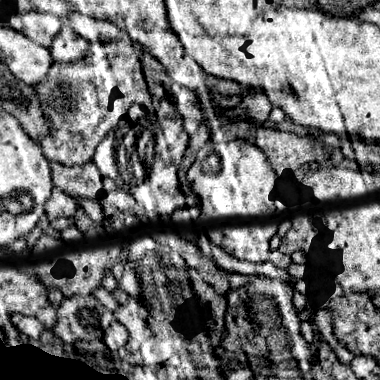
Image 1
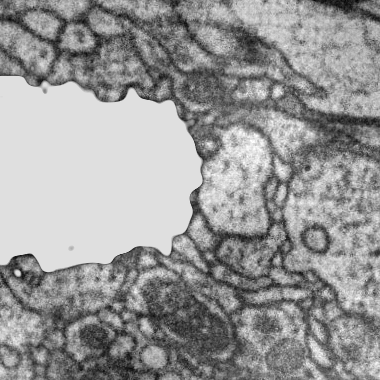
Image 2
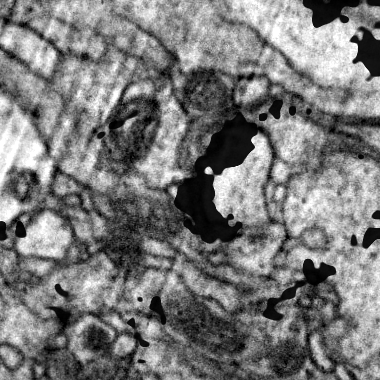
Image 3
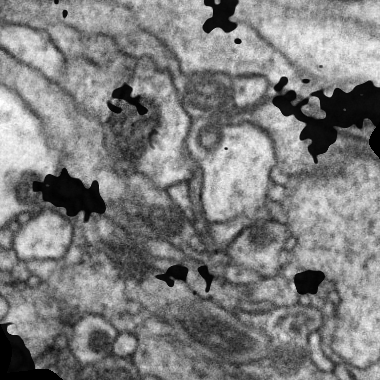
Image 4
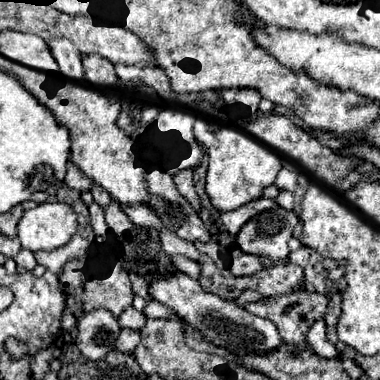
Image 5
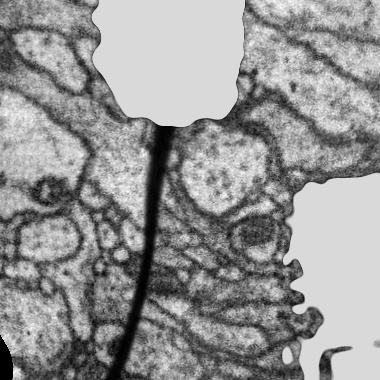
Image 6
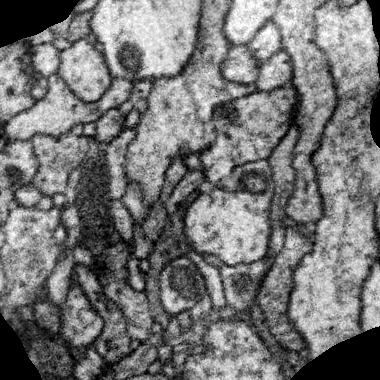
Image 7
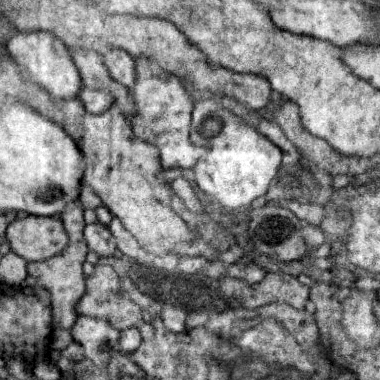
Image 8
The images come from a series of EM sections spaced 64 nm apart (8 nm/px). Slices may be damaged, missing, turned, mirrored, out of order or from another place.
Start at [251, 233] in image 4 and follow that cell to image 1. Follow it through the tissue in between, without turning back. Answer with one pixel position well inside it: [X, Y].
[252, 242]

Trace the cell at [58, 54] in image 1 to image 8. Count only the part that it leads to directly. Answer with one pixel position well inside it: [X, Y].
[124, 69]

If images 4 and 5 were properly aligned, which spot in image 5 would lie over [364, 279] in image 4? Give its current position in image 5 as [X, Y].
[372, 263]

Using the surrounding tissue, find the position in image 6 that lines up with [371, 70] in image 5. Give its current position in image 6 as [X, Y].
[367, 57]

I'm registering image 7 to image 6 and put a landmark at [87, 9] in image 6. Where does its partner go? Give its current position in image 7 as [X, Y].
[310, 9]

